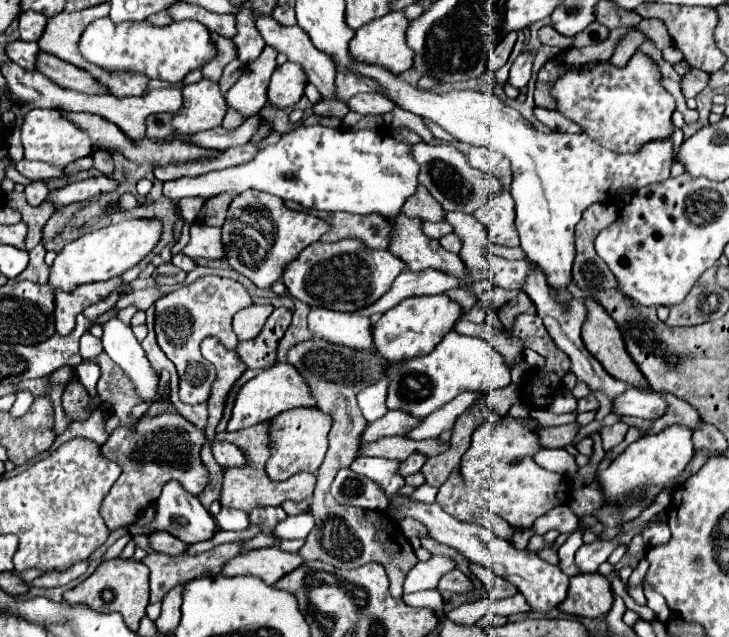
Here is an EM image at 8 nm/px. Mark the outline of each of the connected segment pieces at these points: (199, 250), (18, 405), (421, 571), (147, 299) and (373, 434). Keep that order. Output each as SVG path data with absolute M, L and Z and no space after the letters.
M202 221L190 225L190 241L182 249L192 259L222 259L222 227L212 227Z
M18 391L18 393L16 393L16 403L14 403L14 407L10 409L10 413L26 413L26 411L30 409L32 401L34 401L34 397L32 397L30 391Z
M432 557L424 563L418 563L404 581L404 593L436 589L440 577L450 569L454 569L454 561L450 561L448 557Z
M142 289L142 291L132 291L124 297L120 297L114 306L114 313L128 306L138 307L140 311L146 311L150 305L154 305L154 301L158 301L160 297L164 297L164 293L160 289Z
M386 413L384 417L366 425L366 429L360 437L360 443L368 445L372 441L378 441L380 437L406 435L416 425L420 425L420 421L416 421L416 417L408 417L406 413Z

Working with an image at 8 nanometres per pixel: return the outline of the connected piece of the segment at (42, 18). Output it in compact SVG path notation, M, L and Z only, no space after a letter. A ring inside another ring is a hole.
M22 11L20 13L20 39L24 41L38 41L44 33L44 27L48 23L48 17L38 11Z

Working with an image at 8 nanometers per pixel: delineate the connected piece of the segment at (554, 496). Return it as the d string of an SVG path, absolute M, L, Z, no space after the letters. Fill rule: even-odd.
M498 419L494 423L482 423L472 433L472 443L462 455L460 467L472 507L494 511L512 527L532 527L538 517L556 505L566 503L570 491L566 477L536 465L532 455L538 449L540 445L536 433L528 433L528 429L516 421ZM514 459L520 459L520 463L514 463Z

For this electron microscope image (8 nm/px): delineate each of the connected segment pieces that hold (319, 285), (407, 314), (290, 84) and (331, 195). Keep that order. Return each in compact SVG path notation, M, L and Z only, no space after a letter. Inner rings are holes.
M342 239L336 243L316 241L284 267L282 283L294 299L306 305L334 311L358 311L376 303L404 269L406 263L400 257L384 249L372 251L360 239Z
M430 295L430 297L408 297L396 307L386 311L380 321L374 325L374 343L378 353L384 355L390 363L428 355L434 345L452 331L454 323L462 317L462 307L452 301L448 295Z
M284 63L272 75L268 87L268 99L276 107L296 105L304 95L306 85L308 85L308 75L298 63Z
M298 125L288 133L282 133L280 141L274 145L262 147L254 159L250 159L244 165L212 171L200 177L182 177L176 181L164 183L164 197L172 201L180 201L184 197L204 197L212 199L222 193L240 195L248 189L264 191L270 195L276 195L280 199L290 199L300 203L306 209L320 209L320 211L346 211L356 215L382 215L386 219L392 219L400 215L402 205L416 193L418 189L418 173L420 165L412 157L412 145L396 141L386 131L348 131L348 129L330 129L324 125Z

